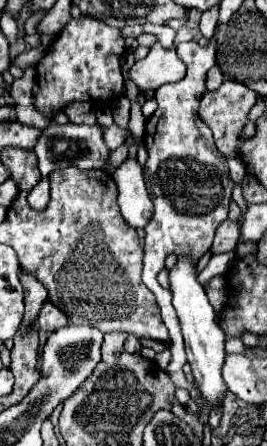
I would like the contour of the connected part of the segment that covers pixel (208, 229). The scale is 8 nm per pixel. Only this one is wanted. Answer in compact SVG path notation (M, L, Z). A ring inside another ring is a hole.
M209 39L207 45L199 45L195 41L179 43L177 55L181 55L181 61L187 65L187 73L181 81L165 83L165 85L161 85L161 89L155 91L155 99L157 99L159 107L145 123L145 147L149 153L147 167L145 167L145 183L147 183L147 191L153 199L155 211L153 211L153 219L145 227L143 283L157 297L157 305L161 309L163 323L171 335L171 341L169 341L171 361L169 361L165 371L169 373L175 387L189 389L191 397L195 399L193 383L187 383L185 375L183 375L183 365L187 363L185 361L185 343L181 337L177 313L171 305L171 293L169 293L169 289L163 289L159 285L157 275L163 269L167 255L171 255L171 253L177 257L189 257L193 261L193 265L197 265L197 261L211 249L215 229L227 219L227 207L231 201L233 181L229 179L227 161L215 149L212 131L197 115L201 95L207 89L205 87L207 71L217 65L215 41ZM161 93L163 93L163 97L165 95L171 97L171 103L161 103L159 101Z

